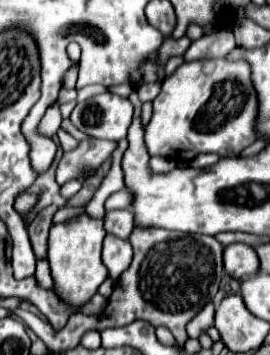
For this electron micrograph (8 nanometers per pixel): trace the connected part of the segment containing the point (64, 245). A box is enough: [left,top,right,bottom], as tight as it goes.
[49,211,107,307]

